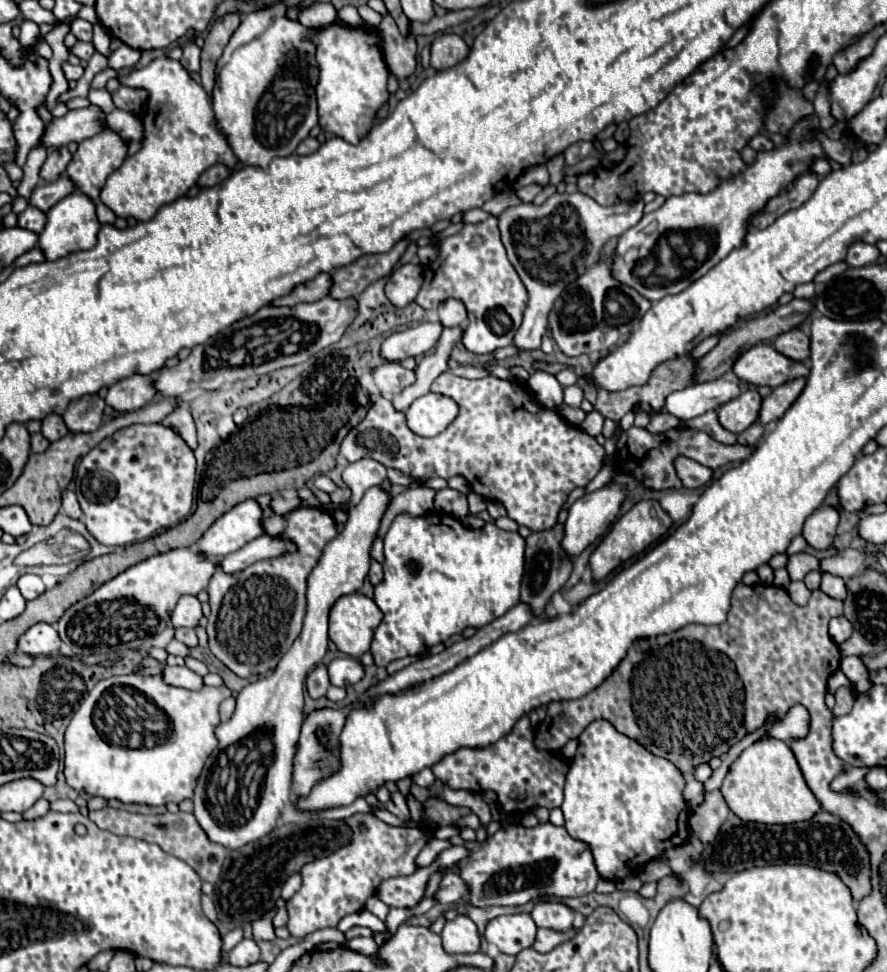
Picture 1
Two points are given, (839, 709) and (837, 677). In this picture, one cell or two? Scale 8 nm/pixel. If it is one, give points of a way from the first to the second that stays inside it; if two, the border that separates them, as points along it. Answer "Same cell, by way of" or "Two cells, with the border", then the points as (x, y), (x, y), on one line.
Two cells, with the border (834, 694), (837, 692), (837, 689), (839, 689), (839, 687), (853, 686)

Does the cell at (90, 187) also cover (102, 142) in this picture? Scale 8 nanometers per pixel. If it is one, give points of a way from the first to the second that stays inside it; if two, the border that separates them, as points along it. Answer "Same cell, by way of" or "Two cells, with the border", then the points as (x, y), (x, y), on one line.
Same cell, by way of (83, 180)

